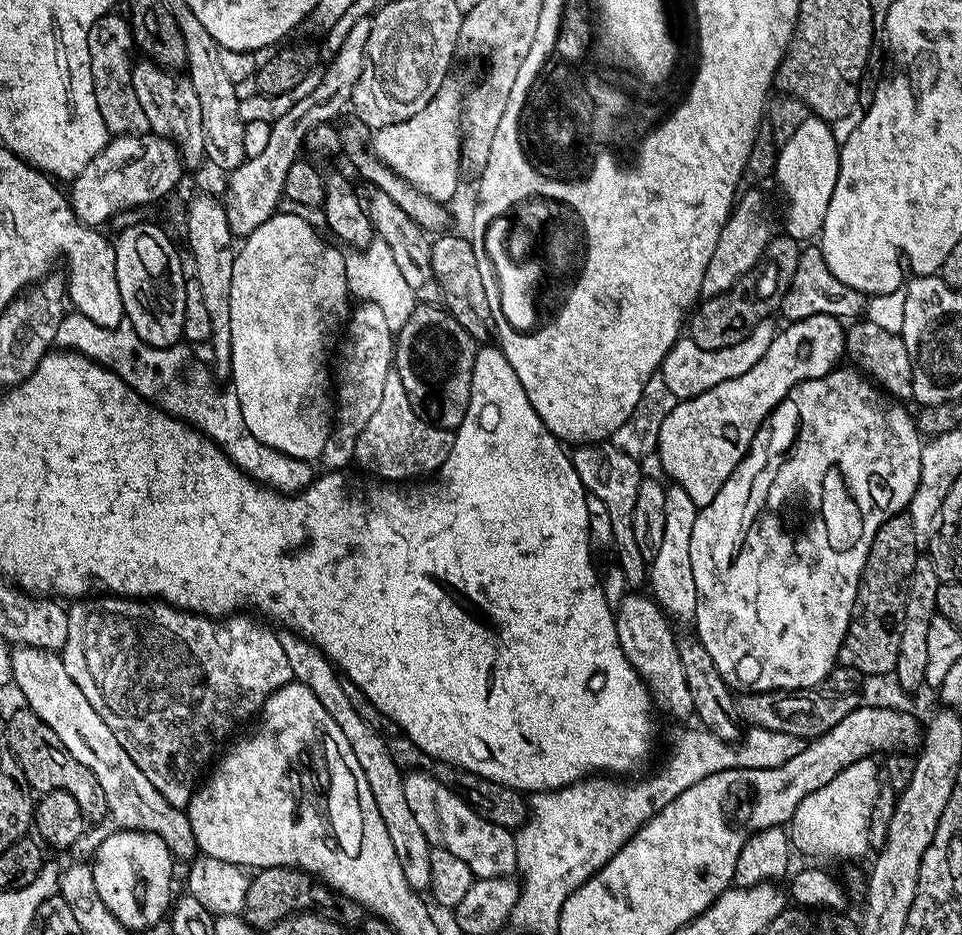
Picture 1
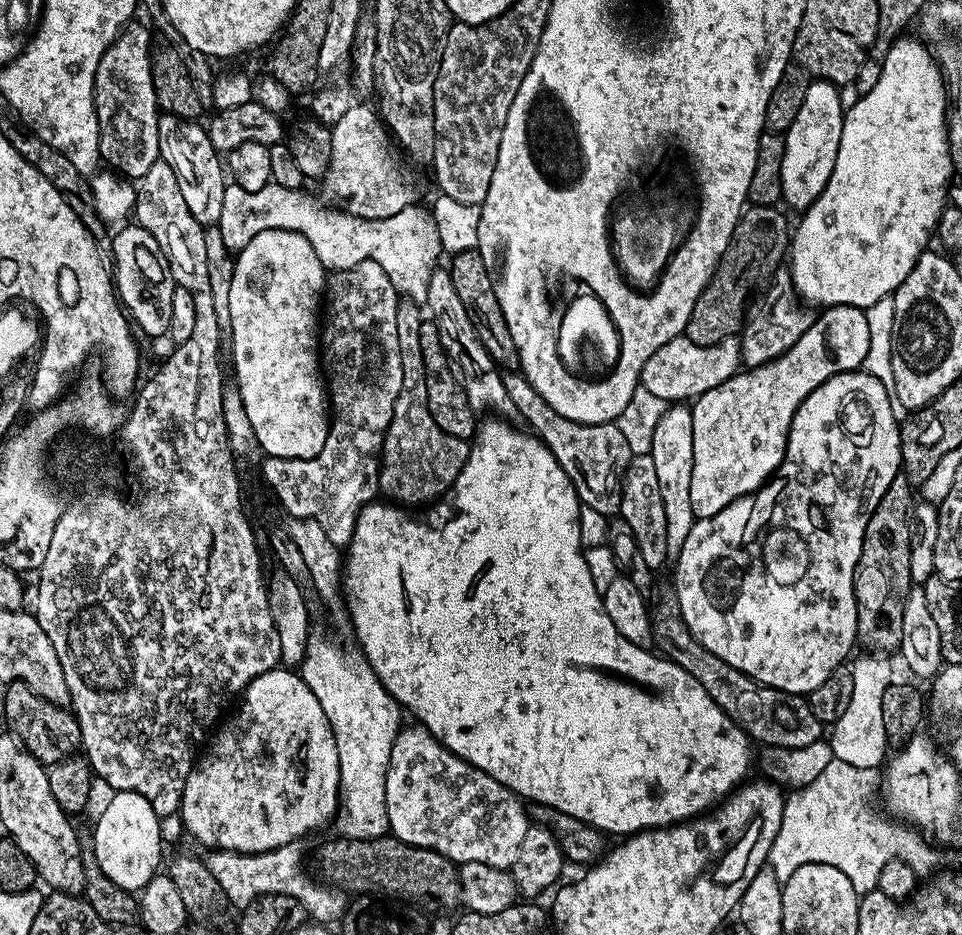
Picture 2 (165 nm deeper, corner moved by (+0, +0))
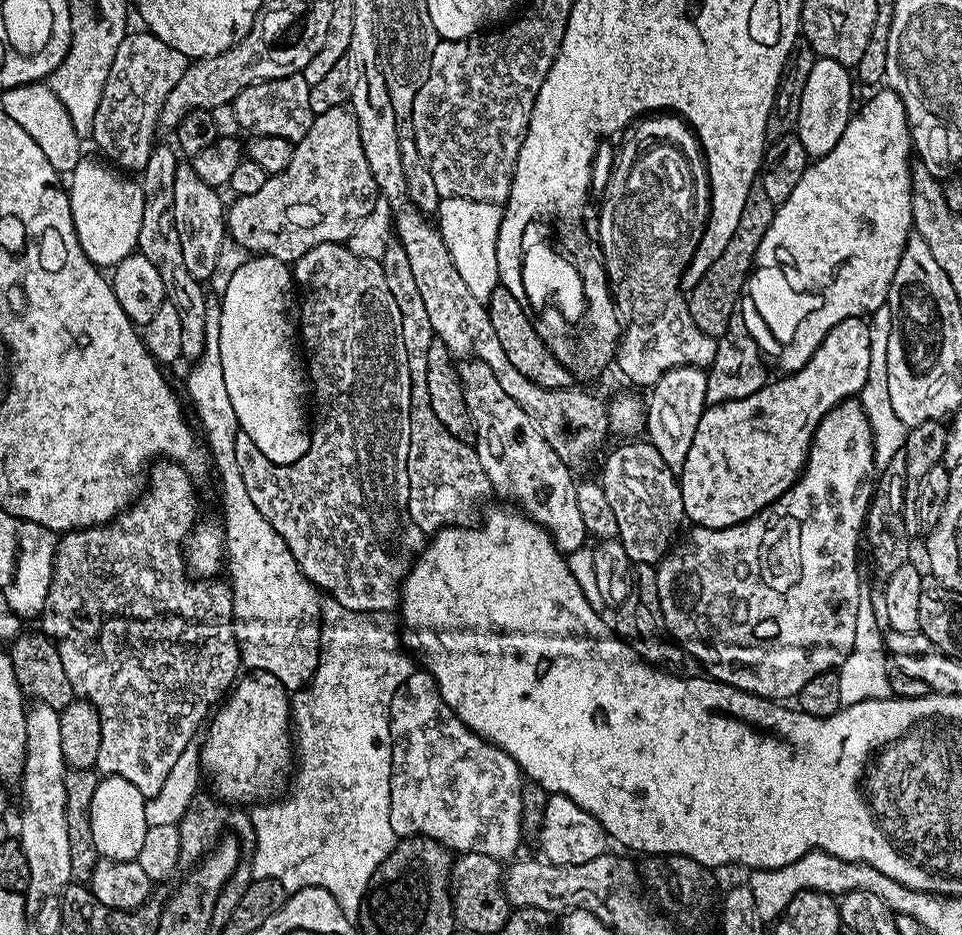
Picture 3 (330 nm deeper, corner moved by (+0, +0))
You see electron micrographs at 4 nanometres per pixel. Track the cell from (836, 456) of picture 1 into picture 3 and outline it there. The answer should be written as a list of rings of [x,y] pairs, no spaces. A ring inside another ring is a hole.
[[[859,399],[843,400],[836,408],[830,409],[816,427],[812,442],[808,447],[808,457],[803,471],[797,477],[795,484],[788,492],[781,494],[768,508],[763,508],[759,514],[749,520],[743,520],[729,528],[693,527],[692,533],[681,539],[660,561],[656,568],[656,585],[658,586],[658,602],[660,603],[660,619],[663,627],[668,627],[667,635],[684,651],[689,652],[697,665],[713,680],[720,680],[744,692],[753,692],[765,700],[777,702],[795,698],[810,682],[810,678],[818,678],[818,674],[839,669],[840,663],[847,658],[854,646],[854,621],[858,619],[858,598],[862,594],[860,588],[860,572],[856,569],[856,547],[862,544],[862,533],[865,531],[865,520],[868,506],[874,491],[874,477],[878,469],[874,462],[874,446],[870,422],[866,418],[866,410]]]

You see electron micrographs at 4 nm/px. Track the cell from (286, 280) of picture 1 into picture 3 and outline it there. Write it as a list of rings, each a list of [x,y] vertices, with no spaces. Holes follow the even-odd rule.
[[[259,254],[248,258],[244,265],[238,267],[231,277],[229,286],[222,294],[219,301],[221,310],[221,360],[223,377],[226,382],[227,393],[230,394],[231,405],[234,406],[234,414],[237,415],[239,431],[250,438],[253,448],[260,453],[263,459],[269,464],[293,464],[306,454],[310,439],[306,429],[309,427],[309,417],[304,417],[304,403],[310,400],[310,381],[306,375],[306,364],[302,359],[301,349],[298,347],[298,328],[294,323],[294,316],[288,313],[288,307],[294,304],[294,272],[285,261],[274,258],[273,256],[262,256]]]

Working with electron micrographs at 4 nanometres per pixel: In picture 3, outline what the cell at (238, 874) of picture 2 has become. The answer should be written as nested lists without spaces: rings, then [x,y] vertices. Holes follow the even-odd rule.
[[[321,599],[320,665],[310,683],[290,700],[290,720],[295,728],[294,752],[300,755],[296,777],[285,800],[253,807],[250,812],[251,828],[256,836],[256,844],[250,851],[255,879],[277,880],[293,893],[299,888],[319,885],[320,876],[324,876],[322,886],[334,894],[338,906],[346,910],[359,909],[378,866],[394,850],[398,839],[394,826],[390,826],[390,702],[398,686],[406,682],[414,670],[413,657],[401,648],[398,620],[392,612],[355,612],[346,610],[337,600]]]

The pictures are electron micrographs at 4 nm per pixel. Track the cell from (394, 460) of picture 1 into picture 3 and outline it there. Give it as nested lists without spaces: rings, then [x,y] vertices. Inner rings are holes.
[[[426,306],[420,308],[420,324],[402,324],[402,342],[406,342],[406,358],[408,359],[408,365],[410,366],[410,386],[412,387],[412,393],[410,394],[410,446],[408,447],[408,462],[406,465],[406,480],[408,476],[408,501],[406,501],[406,507],[410,518],[420,527],[426,534],[435,534],[442,528],[449,526],[459,525],[472,512],[472,507],[475,504],[483,502],[487,496],[490,496],[492,492],[492,484],[486,478],[486,470],[482,470],[482,462],[478,462],[478,454],[475,447],[471,443],[454,438],[454,434],[450,434],[450,430],[446,430],[446,426],[442,426],[442,422],[438,422],[438,414],[434,414],[434,406],[430,406],[430,394],[426,390],[426,350],[430,350],[430,346],[433,342],[432,327],[430,326],[430,318],[424,320],[424,314],[426,313]]]

